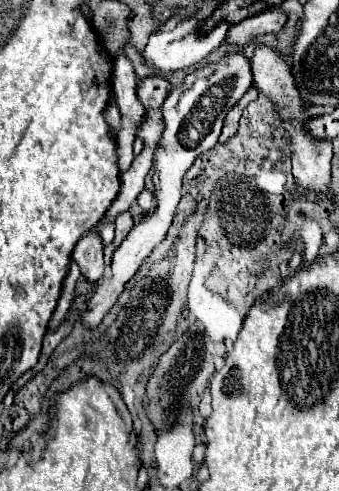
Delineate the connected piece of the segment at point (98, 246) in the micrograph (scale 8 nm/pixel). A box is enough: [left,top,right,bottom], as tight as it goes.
[72,231,104,281]

